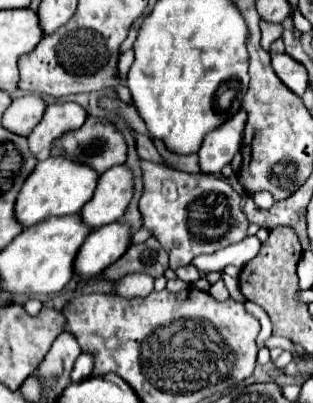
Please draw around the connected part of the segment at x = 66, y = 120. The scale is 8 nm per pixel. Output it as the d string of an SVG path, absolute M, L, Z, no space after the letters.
M74 101L48 105L42 121L28 135L30 149L38 157L38 161L48 159L50 151L52 151L52 143L56 139L60 139L62 135L82 127L86 117L88 117L88 113Z

